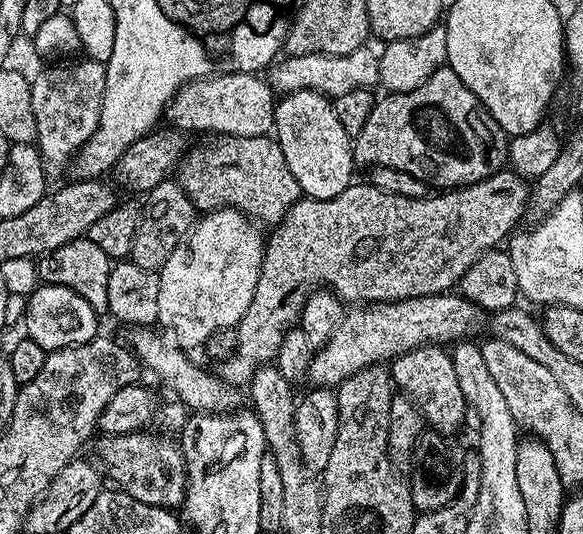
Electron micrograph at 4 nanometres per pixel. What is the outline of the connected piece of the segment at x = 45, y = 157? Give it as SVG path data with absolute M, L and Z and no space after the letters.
M89 58L75 59L73 62L58 62L55 68L46 68L38 77L30 80L32 90L32 114L36 120L34 140L38 155L47 169L62 168L77 157L79 150L88 142L100 122L102 95L106 85L105 63Z

